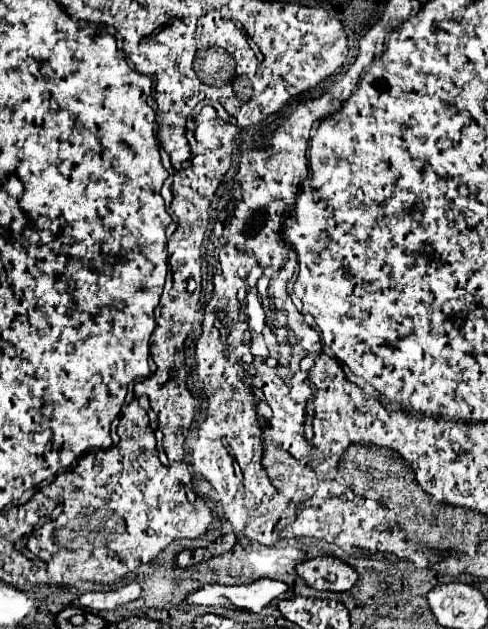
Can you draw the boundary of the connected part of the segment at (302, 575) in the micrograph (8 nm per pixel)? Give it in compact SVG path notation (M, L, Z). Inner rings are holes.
M315 557L295 567L299 579L317 591L349 591L357 583L357 573L337 557Z

